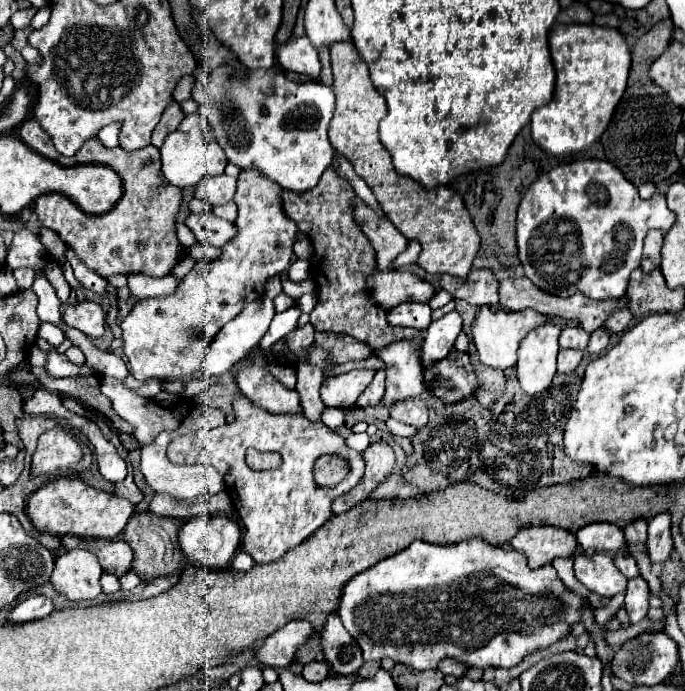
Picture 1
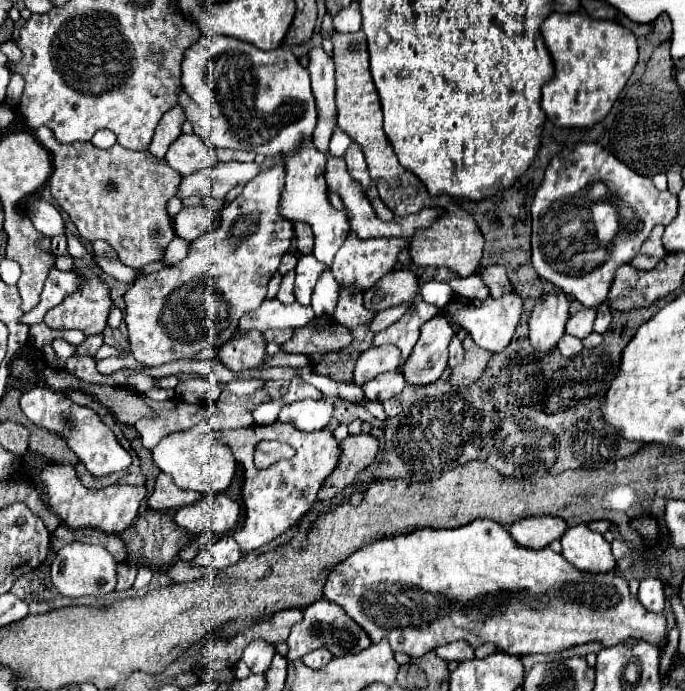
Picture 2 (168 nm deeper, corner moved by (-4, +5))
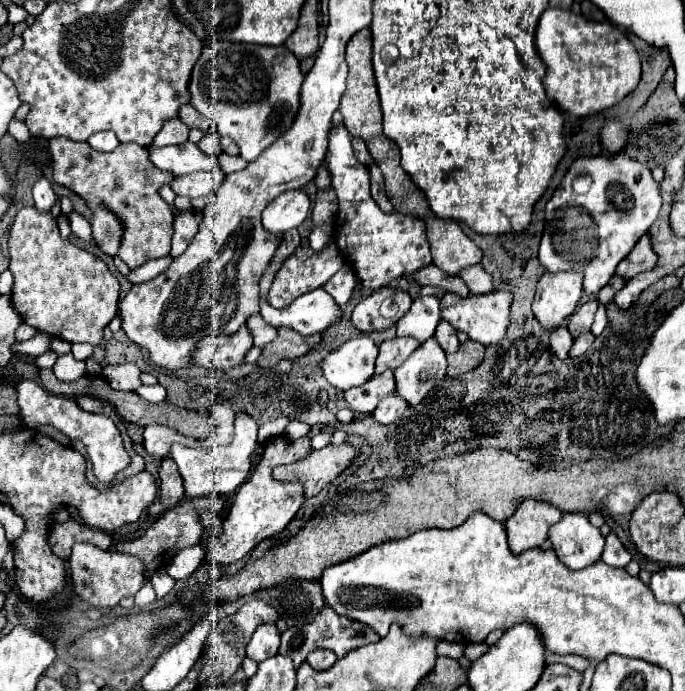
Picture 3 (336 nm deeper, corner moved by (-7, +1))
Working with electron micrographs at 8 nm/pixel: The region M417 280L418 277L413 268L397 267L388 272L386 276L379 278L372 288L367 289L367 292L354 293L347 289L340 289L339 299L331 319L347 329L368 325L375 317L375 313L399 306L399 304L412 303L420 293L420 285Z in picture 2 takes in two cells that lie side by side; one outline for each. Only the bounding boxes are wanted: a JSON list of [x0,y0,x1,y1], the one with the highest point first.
[[362,267,420,313],[331,289,375,329]]

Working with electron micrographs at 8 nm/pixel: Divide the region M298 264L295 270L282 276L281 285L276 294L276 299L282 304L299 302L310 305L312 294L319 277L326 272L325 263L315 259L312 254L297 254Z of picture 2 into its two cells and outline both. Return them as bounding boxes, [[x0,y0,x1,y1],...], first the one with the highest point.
[[295,254,326,305],[276,270,296,304]]

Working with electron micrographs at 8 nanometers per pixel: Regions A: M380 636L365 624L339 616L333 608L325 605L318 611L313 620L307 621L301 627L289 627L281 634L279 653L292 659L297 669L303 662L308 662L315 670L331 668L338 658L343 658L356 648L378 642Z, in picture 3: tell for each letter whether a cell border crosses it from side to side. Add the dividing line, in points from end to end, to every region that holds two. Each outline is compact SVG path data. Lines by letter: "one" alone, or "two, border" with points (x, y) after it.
A: two, border (337, 658), (329, 648), (319, 648), (313, 649), (307, 655), (305, 661)

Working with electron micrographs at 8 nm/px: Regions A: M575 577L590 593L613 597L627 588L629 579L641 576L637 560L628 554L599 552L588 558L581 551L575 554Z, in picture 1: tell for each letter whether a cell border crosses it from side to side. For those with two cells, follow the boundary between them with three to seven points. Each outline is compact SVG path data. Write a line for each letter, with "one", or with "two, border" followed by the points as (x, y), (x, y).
A: two, border (613, 555), (613, 564), (628, 579)

